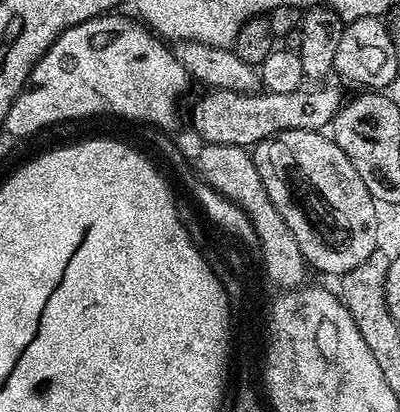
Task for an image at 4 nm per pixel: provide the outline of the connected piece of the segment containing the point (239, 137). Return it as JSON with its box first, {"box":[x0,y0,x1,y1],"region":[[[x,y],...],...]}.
{"box":[192,87,342,147],"region":[[[302,87],[289,93],[239,93],[209,88],[192,105],[192,125],[201,137],[199,140],[209,145],[255,147],[283,129],[327,130],[341,104],[342,96],[336,89],[316,89],[311,93],[308,87]]]}

